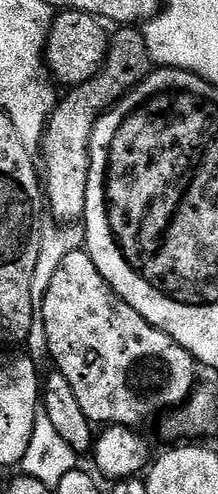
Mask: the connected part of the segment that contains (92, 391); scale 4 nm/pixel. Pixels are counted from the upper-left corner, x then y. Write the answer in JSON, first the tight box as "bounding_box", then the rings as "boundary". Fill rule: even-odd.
{"bounding_box":[38,249,198,428],"boundary":[[[81,249],[74,253],[66,253],[66,257],[62,257],[62,265],[58,265],[58,270],[54,272],[54,278],[50,280],[50,289],[46,289],[44,304],[38,315],[44,321],[46,337],[48,338],[48,354],[51,362],[56,362],[53,363],[55,370],[60,371],[62,377],[66,377],[66,381],[70,381],[70,386],[74,388],[74,394],[78,397],[78,405],[82,405],[82,413],[86,413],[86,417],[91,419],[93,424],[100,425],[102,423],[101,425],[135,428],[137,426],[135,423],[144,423],[147,419],[152,418],[155,420],[161,413],[167,413],[187,403],[189,395],[197,386],[196,371],[198,372],[198,364],[192,358],[191,353],[182,349],[182,345],[178,345],[178,341],[174,341],[166,332],[159,331],[157,327],[147,323],[125,299],[121,299],[116,294],[116,290],[106,281],[106,277],[102,277],[102,273],[98,273],[98,265],[94,265],[94,261],[89,257],[87,250]]]}

